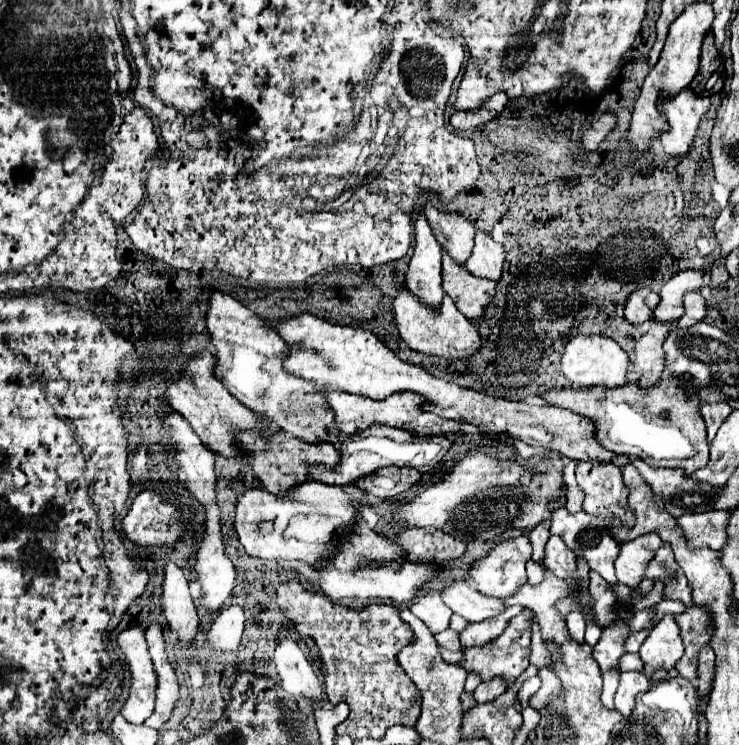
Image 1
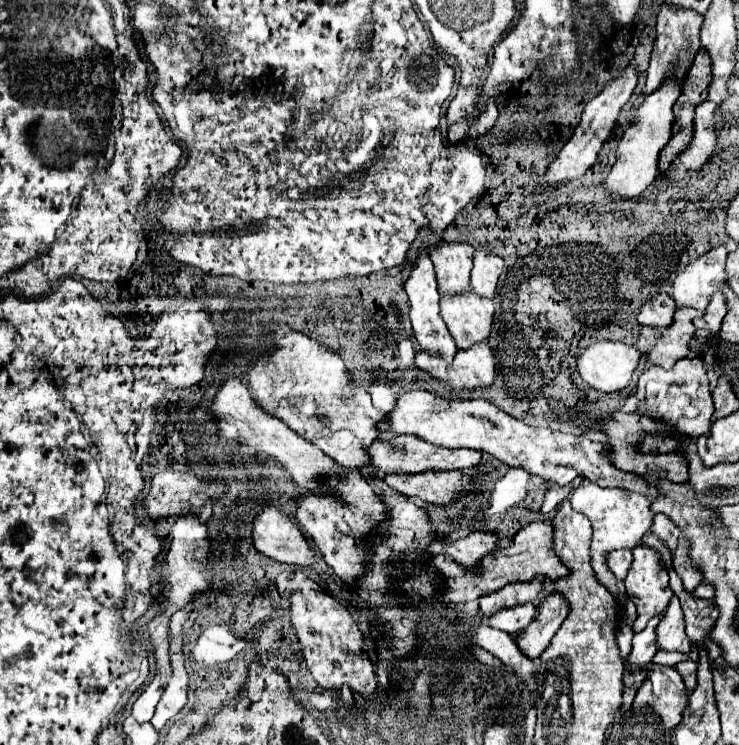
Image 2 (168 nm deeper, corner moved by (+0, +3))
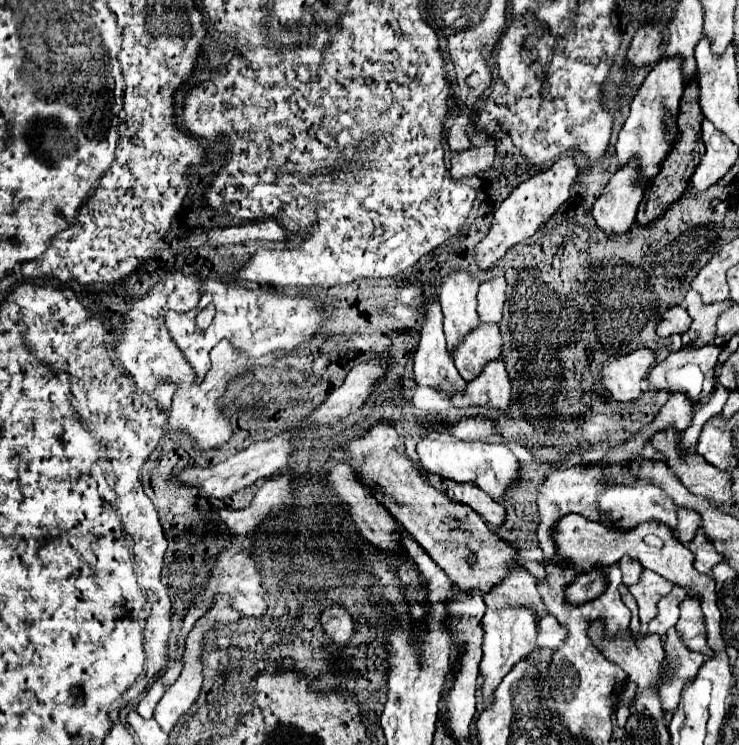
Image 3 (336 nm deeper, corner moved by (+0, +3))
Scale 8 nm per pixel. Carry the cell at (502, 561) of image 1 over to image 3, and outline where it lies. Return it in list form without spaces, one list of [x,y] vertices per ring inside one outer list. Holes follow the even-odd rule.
[[[486,609],[482,621],[482,661],[480,661],[480,673],[484,675],[484,685],[482,685],[482,693],[484,693],[484,701],[490,703],[492,701],[492,693],[498,687],[498,683],[502,681],[502,677],[520,661],[524,659],[528,653],[534,651],[534,637],[536,637],[536,621],[534,621],[534,613],[530,613],[530,609]]]

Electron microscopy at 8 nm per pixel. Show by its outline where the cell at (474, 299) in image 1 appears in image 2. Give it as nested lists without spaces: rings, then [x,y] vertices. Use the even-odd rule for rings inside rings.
[[[466,293],[466,297],[446,297],[440,301],[442,319],[458,349],[470,349],[474,343],[488,341],[494,319],[494,303]]]

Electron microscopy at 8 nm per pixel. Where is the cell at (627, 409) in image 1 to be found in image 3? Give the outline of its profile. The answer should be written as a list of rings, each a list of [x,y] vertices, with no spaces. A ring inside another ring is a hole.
[[[704,345],[700,349],[690,349],[684,347],[676,353],[670,353],[664,361],[660,361],[656,367],[650,369],[650,379],[652,387],[658,391],[668,391],[668,393],[686,393],[690,401],[706,401],[712,391],[714,391],[714,367],[718,363],[720,347],[716,345]]]

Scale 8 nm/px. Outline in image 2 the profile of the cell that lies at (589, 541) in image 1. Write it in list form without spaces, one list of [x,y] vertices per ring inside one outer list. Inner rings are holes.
[[[622,549],[622,551],[610,551],[608,553],[608,565],[612,573],[618,577],[618,581],[624,581],[628,575],[628,569],[632,565],[632,551]]]

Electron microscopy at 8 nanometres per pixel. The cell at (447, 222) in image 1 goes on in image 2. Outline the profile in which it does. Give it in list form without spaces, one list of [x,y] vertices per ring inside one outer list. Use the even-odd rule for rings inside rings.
[[[466,243],[438,245],[430,249],[430,259],[438,275],[438,291],[442,297],[470,291],[474,247]]]

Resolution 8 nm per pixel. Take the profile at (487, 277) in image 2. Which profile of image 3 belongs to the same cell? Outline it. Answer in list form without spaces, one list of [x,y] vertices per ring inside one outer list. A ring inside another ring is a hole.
[[[492,277],[480,283],[478,291],[478,315],[484,323],[498,323],[502,319],[502,305],[506,301],[504,277]]]

